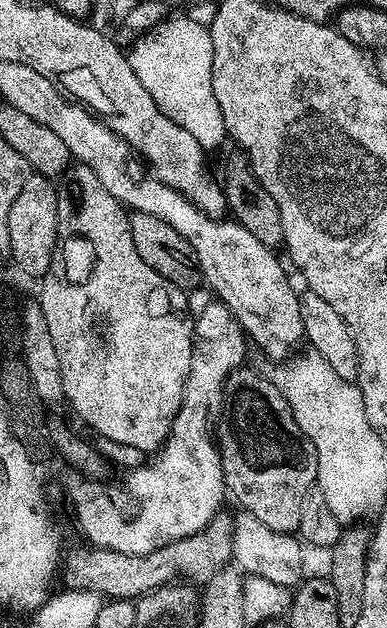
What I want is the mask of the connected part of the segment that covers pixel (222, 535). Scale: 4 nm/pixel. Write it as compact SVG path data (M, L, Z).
M220 512L201 532L185 536L185 540L173 540L173 544L165 544L165 548L157 548L157 552L149 552L145 556L115 554L111 550L98 548L71 550L68 554L66 551L61 582L63 578L62 585L68 590L91 590L107 600L138 600L151 590L170 586L180 580L206 584L214 574L224 573L226 566L223 565L232 561L234 527L234 517L230 513Z

